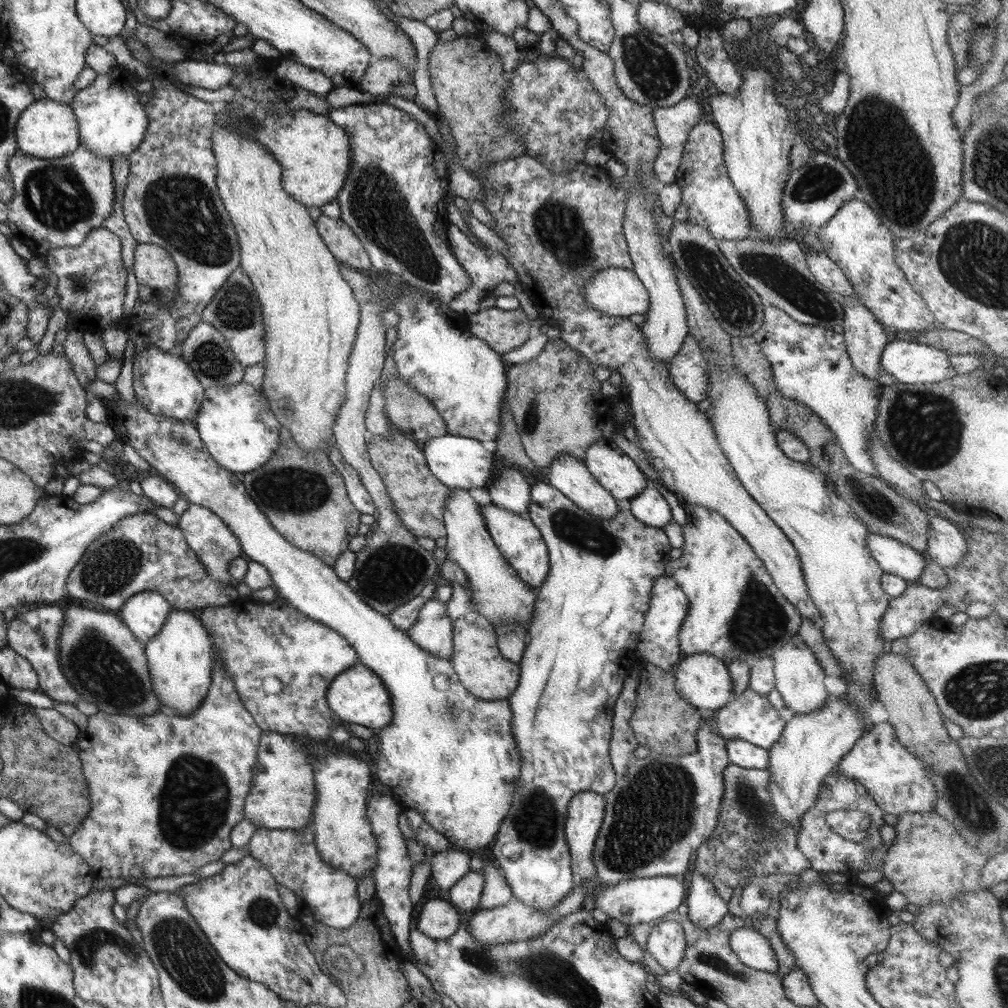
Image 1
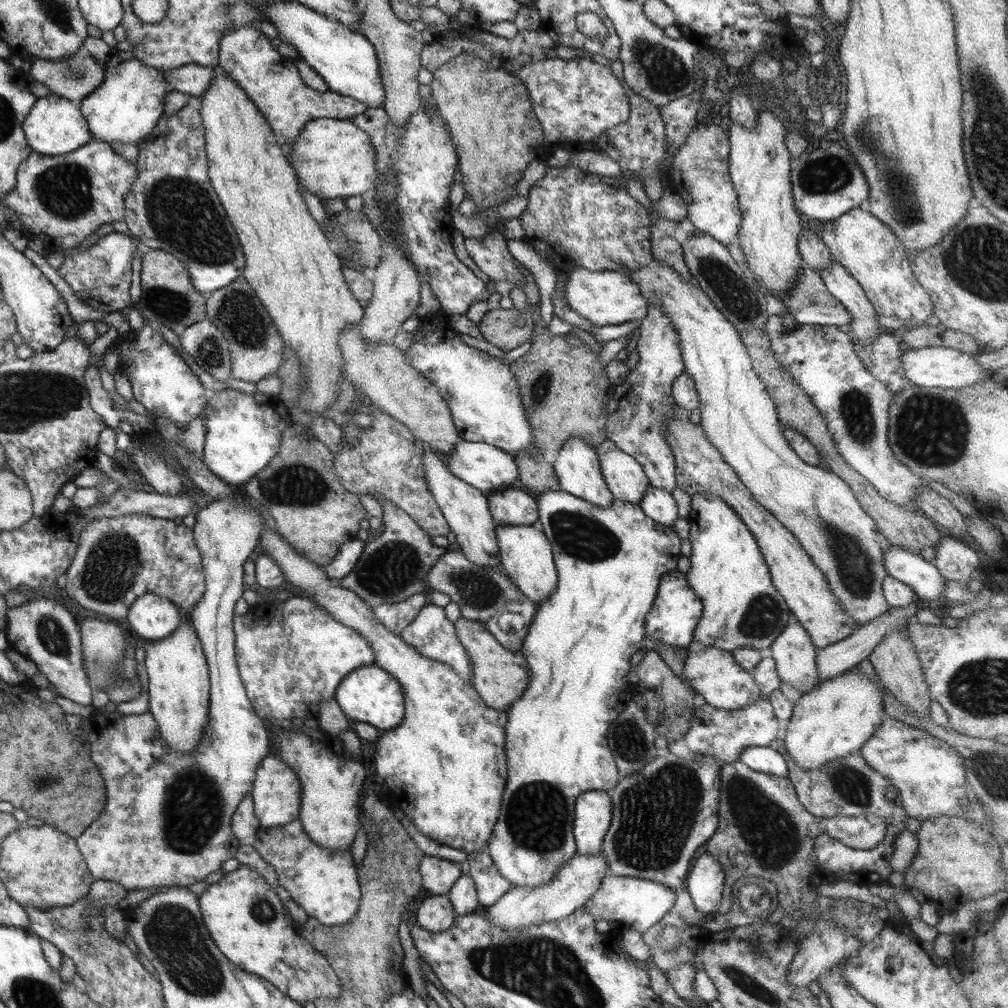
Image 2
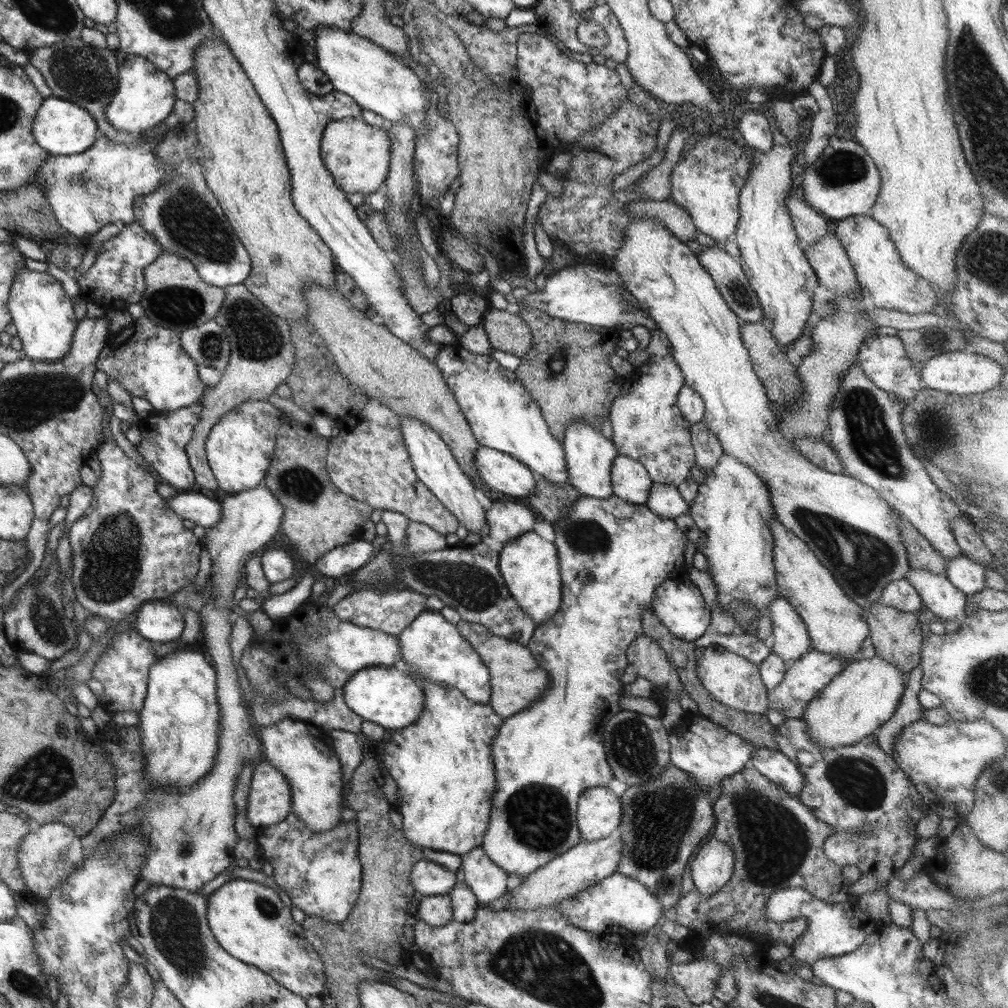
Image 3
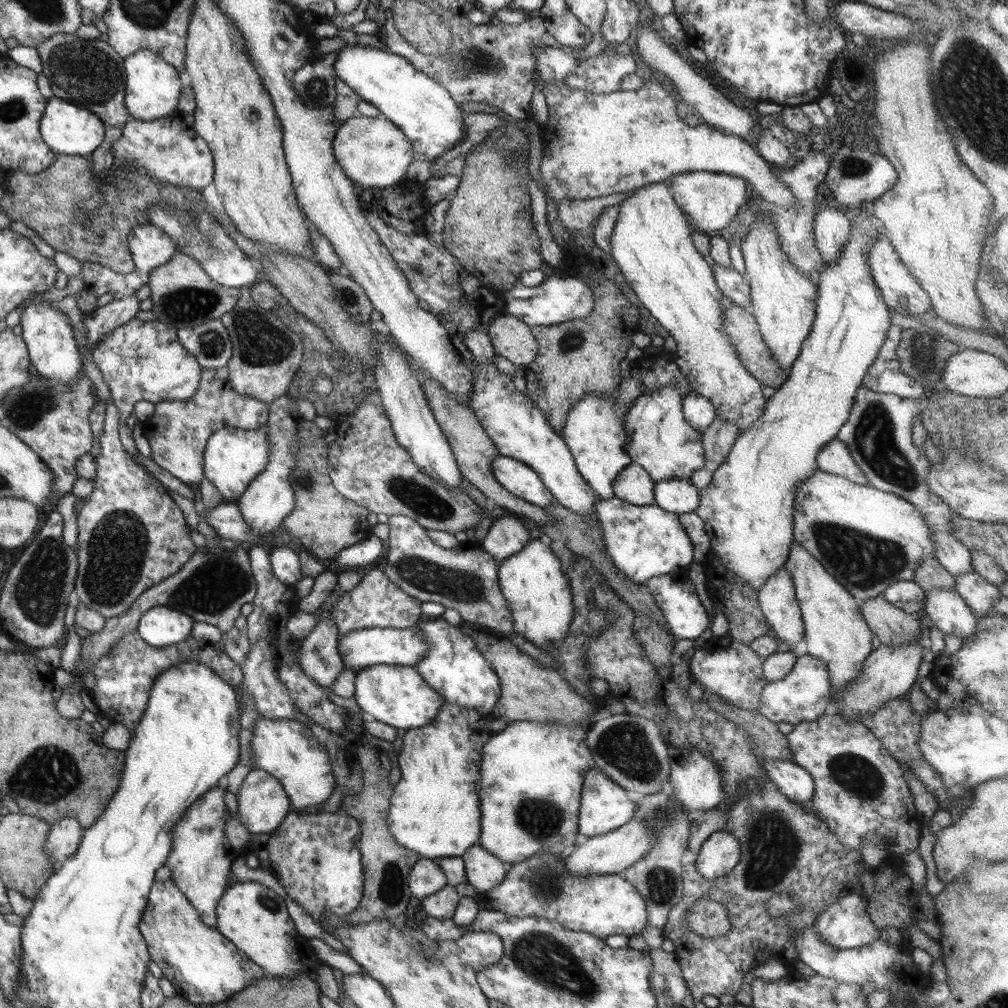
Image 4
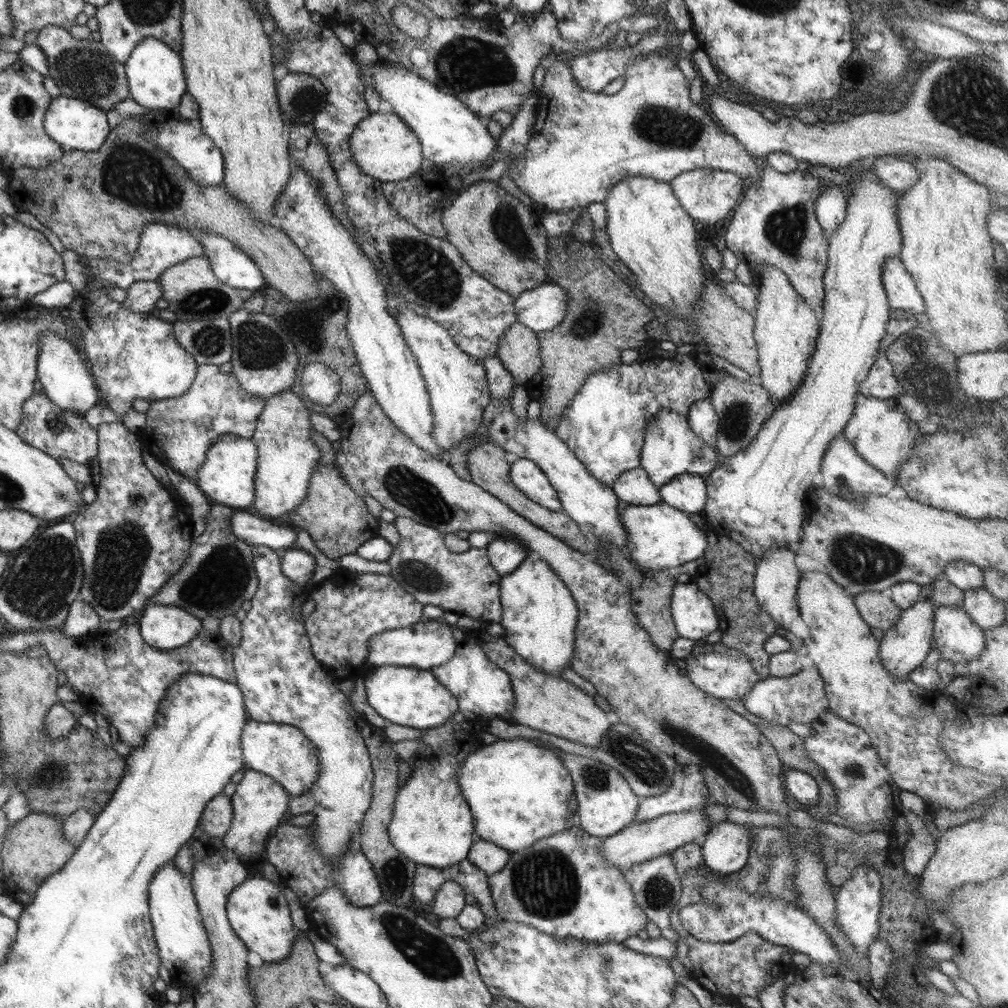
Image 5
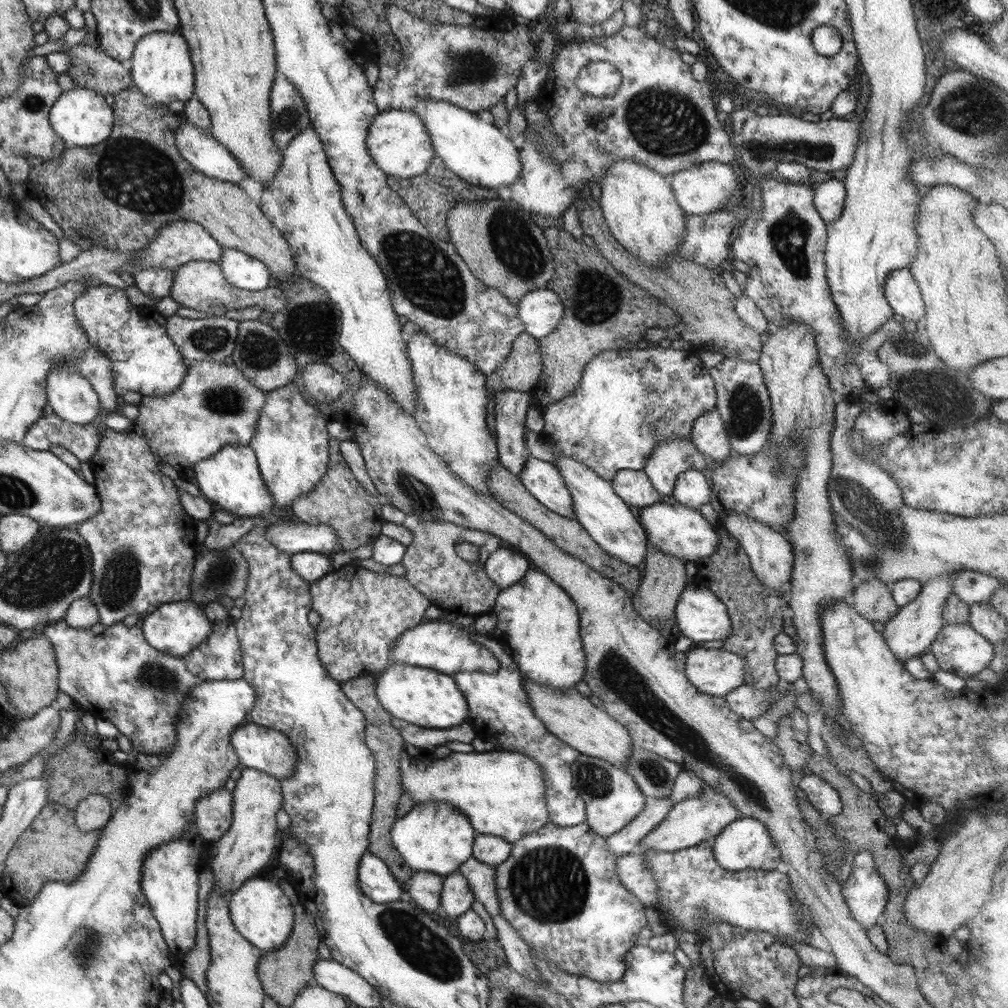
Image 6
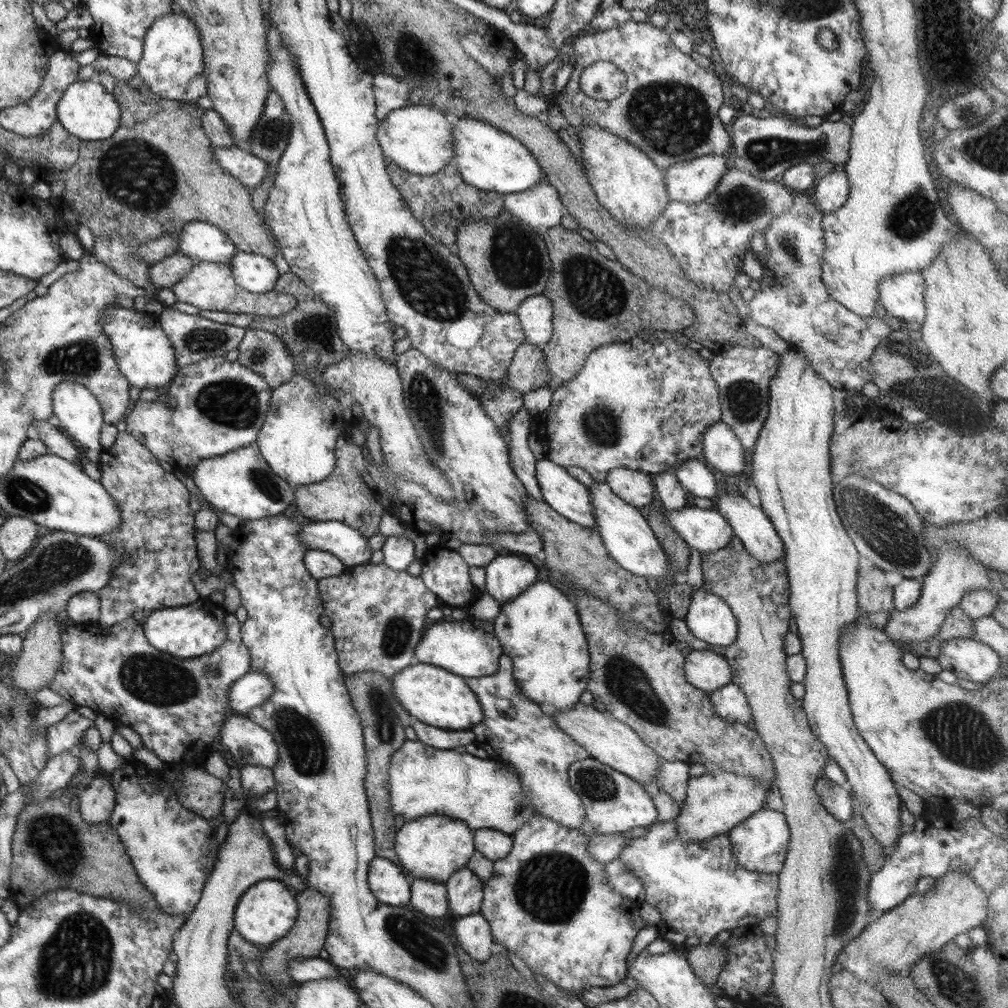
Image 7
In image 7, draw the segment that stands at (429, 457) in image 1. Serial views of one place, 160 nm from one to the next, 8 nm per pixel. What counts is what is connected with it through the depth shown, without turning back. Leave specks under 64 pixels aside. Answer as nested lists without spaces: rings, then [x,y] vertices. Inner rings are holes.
[[[552,460],[536,462],[536,478],[543,501],[568,520],[595,528],[595,518],[588,487],[572,477]]]

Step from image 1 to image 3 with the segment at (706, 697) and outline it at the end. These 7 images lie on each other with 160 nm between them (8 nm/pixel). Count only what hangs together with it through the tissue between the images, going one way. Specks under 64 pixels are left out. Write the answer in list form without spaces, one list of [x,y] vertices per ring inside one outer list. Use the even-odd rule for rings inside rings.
[[[720,645],[696,647],[695,661],[698,678],[714,700],[740,712],[764,714],[768,711],[768,690],[761,679],[759,665],[739,654],[728,652]]]

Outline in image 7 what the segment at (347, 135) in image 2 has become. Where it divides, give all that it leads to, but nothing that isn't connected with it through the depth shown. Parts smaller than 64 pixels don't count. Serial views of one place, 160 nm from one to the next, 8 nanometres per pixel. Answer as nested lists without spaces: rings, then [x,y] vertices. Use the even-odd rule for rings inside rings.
[[[412,102],[404,108],[397,108],[395,111],[389,112],[388,116],[385,116],[384,120],[379,122],[375,135],[383,154],[388,156],[392,163],[403,167],[405,171],[411,172],[411,174],[430,176],[436,174],[447,164],[454,162],[454,143],[451,130],[458,121],[458,117],[446,111],[433,108],[428,104],[420,105],[417,102]]]

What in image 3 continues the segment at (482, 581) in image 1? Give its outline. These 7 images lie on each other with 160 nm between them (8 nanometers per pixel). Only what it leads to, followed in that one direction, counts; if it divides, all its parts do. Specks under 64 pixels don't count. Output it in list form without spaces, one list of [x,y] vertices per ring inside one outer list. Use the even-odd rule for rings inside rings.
[[[400,416],[400,418],[407,452],[418,480],[432,491],[432,494],[456,517],[457,522],[467,528],[469,533],[481,534],[484,537],[487,518],[484,508],[476,499],[477,486],[467,474],[464,474],[452,451],[435,430],[411,416]]]

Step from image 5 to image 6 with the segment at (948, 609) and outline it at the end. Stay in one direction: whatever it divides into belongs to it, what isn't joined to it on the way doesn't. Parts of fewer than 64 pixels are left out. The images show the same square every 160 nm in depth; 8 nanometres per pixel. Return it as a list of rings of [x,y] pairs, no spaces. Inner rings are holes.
[[[945,623],[929,648],[940,669],[967,680],[987,668],[994,656],[993,644],[968,623]]]

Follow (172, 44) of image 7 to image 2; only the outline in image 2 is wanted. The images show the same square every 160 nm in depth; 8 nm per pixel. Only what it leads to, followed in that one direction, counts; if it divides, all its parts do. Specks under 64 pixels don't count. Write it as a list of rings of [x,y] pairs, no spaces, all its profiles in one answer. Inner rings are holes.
[[[114,51],[104,67],[102,84],[82,99],[80,106],[91,126],[92,139],[108,144],[138,143],[150,136],[163,118],[164,98],[171,90],[166,76],[159,69],[138,60],[132,51]]]

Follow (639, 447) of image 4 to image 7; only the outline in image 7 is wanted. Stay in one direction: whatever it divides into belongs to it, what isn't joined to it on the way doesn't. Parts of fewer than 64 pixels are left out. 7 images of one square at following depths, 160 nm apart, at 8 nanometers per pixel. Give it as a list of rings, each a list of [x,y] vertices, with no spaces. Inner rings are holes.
[[[664,471],[651,475],[653,485],[658,492],[662,506],[668,510],[680,510],[692,504],[689,494],[679,483],[673,471]]]

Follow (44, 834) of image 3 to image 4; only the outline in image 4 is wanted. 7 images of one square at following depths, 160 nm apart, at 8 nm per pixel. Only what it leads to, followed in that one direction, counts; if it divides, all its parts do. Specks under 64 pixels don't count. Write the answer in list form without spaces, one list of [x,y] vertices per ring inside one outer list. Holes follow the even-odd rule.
[[[72,818],[61,819],[58,823],[51,824],[51,834],[48,835],[45,848],[55,865],[59,866],[79,850],[84,831],[83,825]]]

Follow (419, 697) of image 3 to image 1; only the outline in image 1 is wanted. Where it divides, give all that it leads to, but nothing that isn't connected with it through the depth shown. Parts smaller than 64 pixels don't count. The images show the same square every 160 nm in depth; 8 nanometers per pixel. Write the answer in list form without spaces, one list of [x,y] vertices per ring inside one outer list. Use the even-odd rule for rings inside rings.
[[[359,662],[332,680],[325,697],[335,719],[344,724],[361,724],[377,731],[388,726],[393,717],[390,695],[382,679]]]

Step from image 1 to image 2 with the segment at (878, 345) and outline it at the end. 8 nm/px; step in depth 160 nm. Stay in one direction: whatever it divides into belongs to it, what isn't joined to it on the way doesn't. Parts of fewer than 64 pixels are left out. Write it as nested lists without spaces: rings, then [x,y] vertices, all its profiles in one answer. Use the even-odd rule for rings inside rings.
[[[835,260],[825,270],[820,270],[826,288],[836,297],[851,314],[850,334],[860,345],[872,341],[885,330],[881,329],[874,305],[868,300],[860,283]]]

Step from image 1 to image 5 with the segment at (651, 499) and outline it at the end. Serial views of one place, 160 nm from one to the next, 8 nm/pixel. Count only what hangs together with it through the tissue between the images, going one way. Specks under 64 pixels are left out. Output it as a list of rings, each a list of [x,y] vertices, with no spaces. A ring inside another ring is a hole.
[[[684,473],[657,487],[661,502],[686,513],[701,514],[707,501],[705,476]]]

